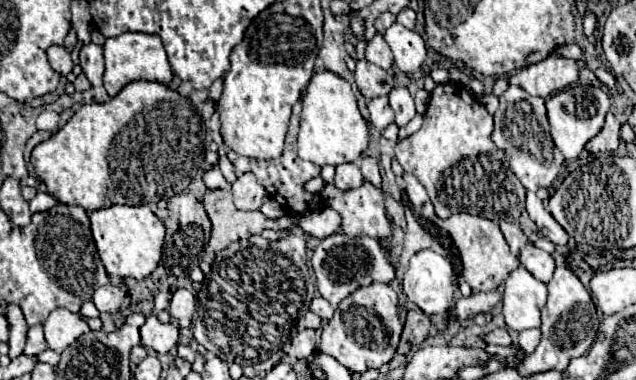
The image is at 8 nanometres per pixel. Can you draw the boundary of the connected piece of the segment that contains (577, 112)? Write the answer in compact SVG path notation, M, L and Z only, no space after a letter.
M573 86L567 90L557 92L547 100L547 116L549 116L549 132L555 142L555 146L561 150L561 154L567 160L577 160L577 156L583 152L585 144L599 134L605 114L609 110L611 102L607 92L595 86Z

